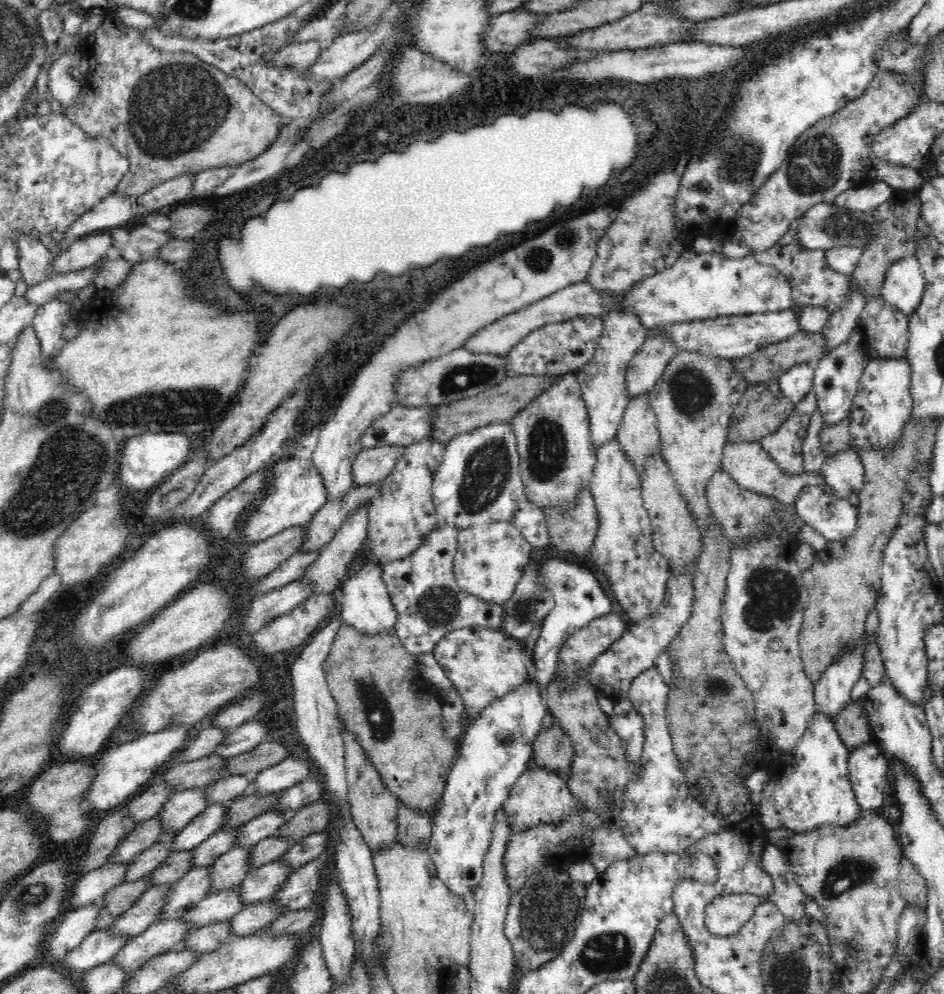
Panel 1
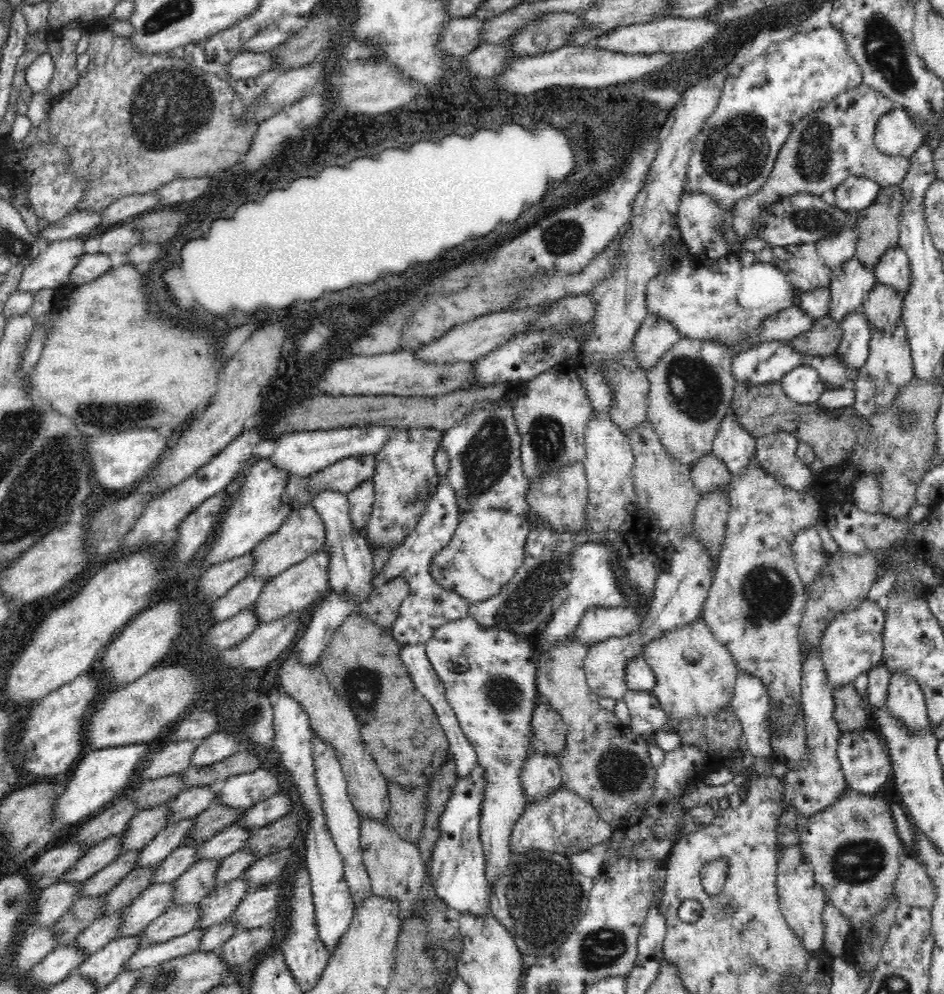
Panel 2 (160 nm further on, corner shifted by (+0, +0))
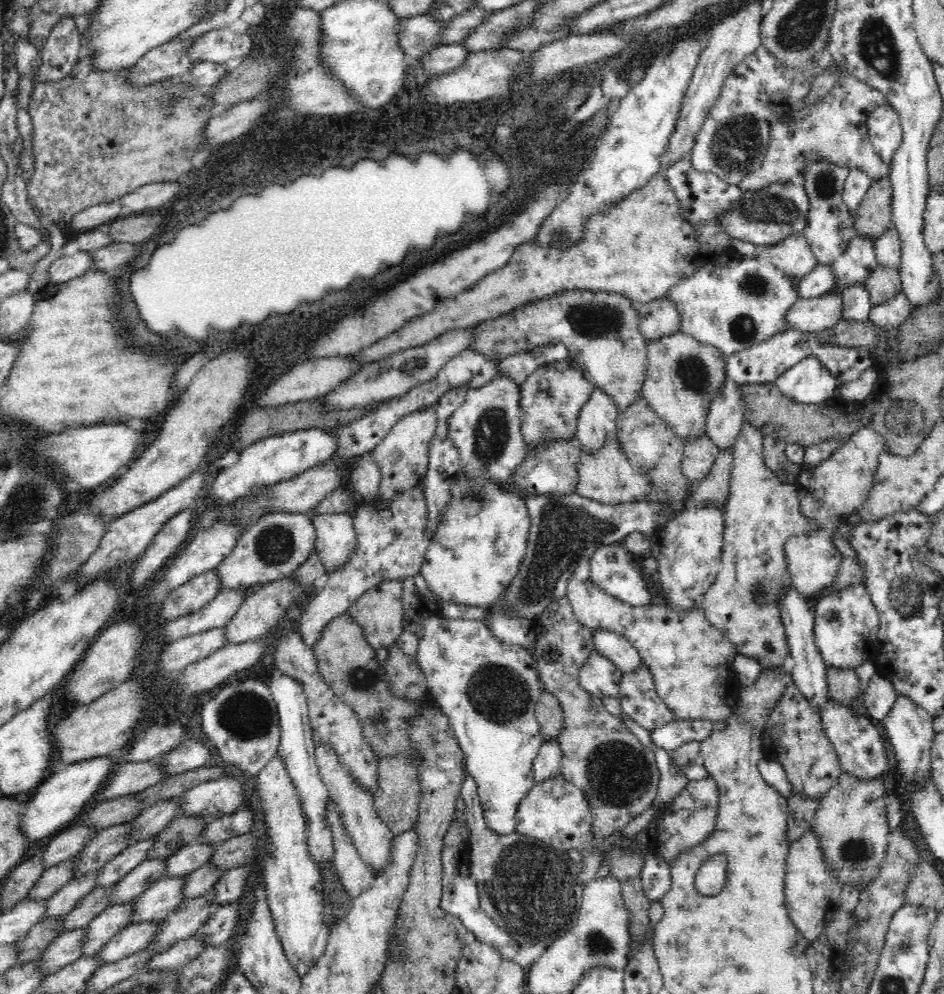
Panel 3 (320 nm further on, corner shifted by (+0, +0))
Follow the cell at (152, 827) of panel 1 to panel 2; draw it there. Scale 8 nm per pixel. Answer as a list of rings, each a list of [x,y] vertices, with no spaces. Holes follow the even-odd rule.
[[[123,834],[120,836],[112,836],[90,847],[75,863],[72,868],[69,868],[60,882],[62,883],[84,883],[88,878],[91,878],[102,870],[104,866],[108,866],[119,854],[123,853],[121,849],[121,840]]]

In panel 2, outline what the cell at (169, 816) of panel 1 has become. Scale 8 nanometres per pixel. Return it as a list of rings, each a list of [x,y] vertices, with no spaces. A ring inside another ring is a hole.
[[[168,803],[160,804],[150,809],[142,809],[128,822],[126,830],[123,832],[121,849],[123,852],[143,848],[147,845],[163,828],[170,824]]]

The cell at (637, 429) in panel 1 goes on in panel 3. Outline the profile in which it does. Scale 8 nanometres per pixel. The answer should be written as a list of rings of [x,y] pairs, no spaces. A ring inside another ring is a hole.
[[[588,289],[567,290],[548,298],[529,302],[512,312],[477,324],[471,350],[483,354],[488,360],[507,359],[519,350],[527,350],[548,343],[567,346],[576,367],[594,386],[600,387],[616,404],[619,413],[628,410],[640,398],[643,382],[647,376],[647,342],[640,333],[638,304],[623,294]]]

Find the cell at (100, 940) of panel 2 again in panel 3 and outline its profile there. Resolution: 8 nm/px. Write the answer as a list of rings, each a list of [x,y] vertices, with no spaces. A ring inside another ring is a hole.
[[[86,928],[68,930],[58,935],[39,957],[41,972],[54,974],[59,968],[82,958]]]

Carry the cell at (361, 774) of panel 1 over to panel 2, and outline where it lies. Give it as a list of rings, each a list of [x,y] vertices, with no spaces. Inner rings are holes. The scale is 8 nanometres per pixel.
[[[292,649],[291,656],[288,656],[282,663],[280,682],[282,682],[282,688],[286,693],[292,696],[308,713],[313,732],[319,736],[322,742],[336,749],[348,785],[347,793],[352,804],[356,807],[356,811],[358,811],[358,816],[361,819],[366,817],[378,819],[385,824],[385,818],[391,805],[388,780],[378,768],[371,754],[366,750],[360,730],[362,726],[356,715],[352,712],[348,703],[340,697],[340,694],[337,694],[335,688],[328,682],[320,663],[304,665],[304,663],[298,661],[298,657]]]

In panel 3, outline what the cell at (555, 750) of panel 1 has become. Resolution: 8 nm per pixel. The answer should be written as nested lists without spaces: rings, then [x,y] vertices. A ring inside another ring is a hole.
[[[547,690],[541,693],[540,701],[536,706],[536,718],[540,723],[540,733],[544,740],[556,740],[564,728],[564,713],[561,710],[558,698]]]

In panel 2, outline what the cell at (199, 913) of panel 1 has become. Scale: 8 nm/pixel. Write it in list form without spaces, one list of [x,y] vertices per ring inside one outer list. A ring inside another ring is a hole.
[[[198,904],[172,905],[162,916],[158,916],[139,932],[137,940],[144,946],[165,942],[196,929],[200,918],[202,913]]]

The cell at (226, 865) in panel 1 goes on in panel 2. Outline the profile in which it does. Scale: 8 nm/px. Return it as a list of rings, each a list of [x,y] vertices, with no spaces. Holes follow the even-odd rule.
[[[203,860],[194,863],[178,880],[172,882],[174,896],[172,905],[197,904],[218,886],[216,871],[218,860]]]

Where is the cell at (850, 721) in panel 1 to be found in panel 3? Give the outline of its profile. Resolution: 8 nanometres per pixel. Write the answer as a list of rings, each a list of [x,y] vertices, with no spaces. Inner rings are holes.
[[[827,666],[827,681],[830,697],[852,708],[852,701],[862,691],[860,678],[854,669],[836,669]]]

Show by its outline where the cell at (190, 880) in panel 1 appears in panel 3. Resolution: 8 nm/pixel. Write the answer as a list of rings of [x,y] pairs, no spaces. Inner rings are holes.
[[[134,900],[130,903],[107,908],[100,912],[88,926],[84,948],[82,948],[82,958],[90,958],[96,955],[119,930],[132,925],[132,912],[134,912]]]

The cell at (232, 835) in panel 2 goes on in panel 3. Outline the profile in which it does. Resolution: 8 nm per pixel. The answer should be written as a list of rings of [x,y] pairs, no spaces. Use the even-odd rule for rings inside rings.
[[[203,841],[192,842],[190,845],[178,850],[178,852],[171,854],[165,860],[164,879],[185,876],[193,870],[204,866],[212,856],[214,846],[214,844]]]

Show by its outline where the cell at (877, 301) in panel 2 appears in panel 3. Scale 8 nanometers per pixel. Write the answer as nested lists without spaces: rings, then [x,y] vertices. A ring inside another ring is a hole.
[[[879,264],[869,274],[864,286],[870,293],[872,306],[894,299],[903,290],[899,268]]]

